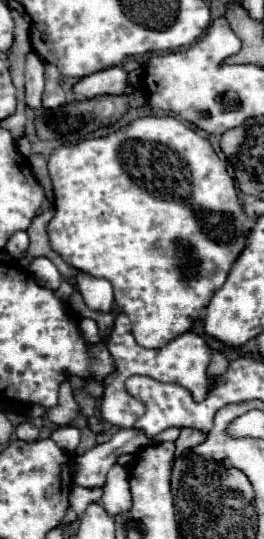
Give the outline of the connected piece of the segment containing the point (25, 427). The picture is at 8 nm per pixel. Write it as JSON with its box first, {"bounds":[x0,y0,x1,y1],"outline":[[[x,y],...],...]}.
{"bounds":[16,423,40,443],"outline":[[[20,423],[18,427],[16,427],[16,437],[18,439],[22,439],[22,441],[28,441],[28,443],[34,443],[36,439],[38,439],[38,435],[40,435],[40,429],[36,427],[36,425],[32,425],[32,423]]]}

